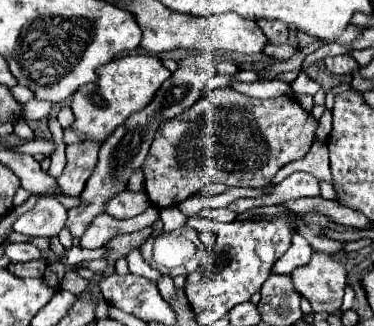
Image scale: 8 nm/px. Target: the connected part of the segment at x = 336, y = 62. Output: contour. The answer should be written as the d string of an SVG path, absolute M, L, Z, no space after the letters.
M338 55L338 57L326 57L324 67L330 73L340 75L340 73L350 73L350 69L358 69L358 63L350 55Z

